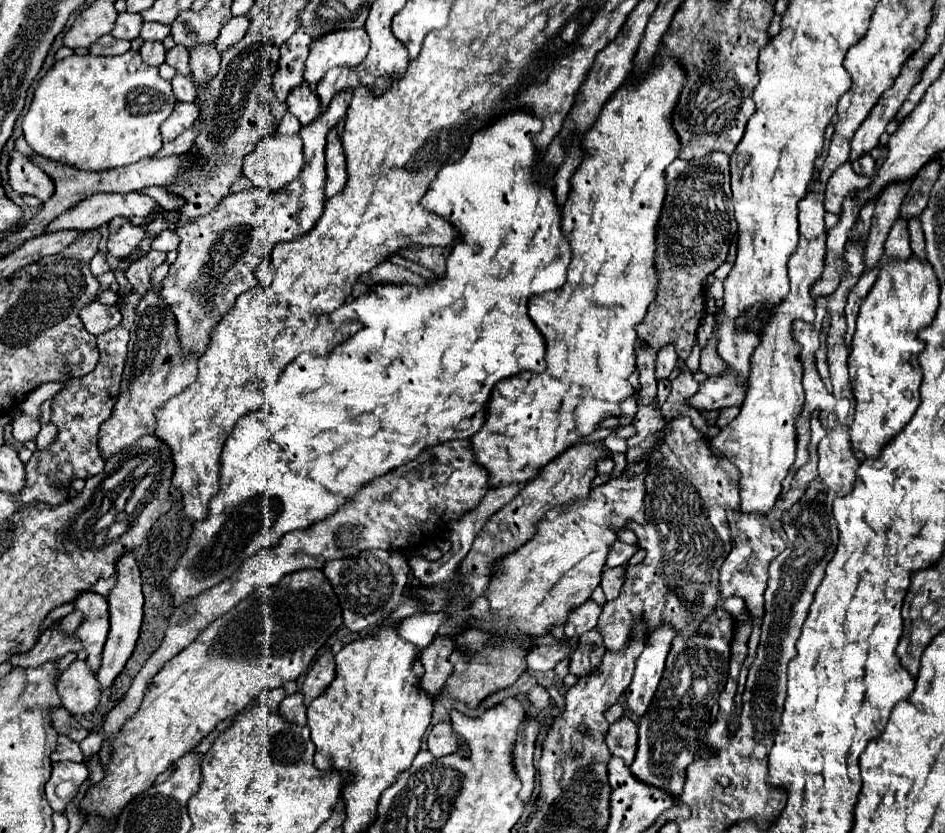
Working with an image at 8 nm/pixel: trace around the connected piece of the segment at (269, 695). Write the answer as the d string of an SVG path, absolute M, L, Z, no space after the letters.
M275 688L275 690L267 690L267 692L263 692L251 706L267 706L269 710L277 710L279 708L279 704L281 704L281 700L285 698L287 694L285 694L285 690L283 688Z

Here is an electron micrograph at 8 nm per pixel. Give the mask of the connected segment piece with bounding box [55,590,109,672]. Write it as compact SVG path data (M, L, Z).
M83 590L75 598L75 610L55 624L59 624L61 632L71 634L83 644L83 650L87 652L87 666L89 670L99 670L101 650L109 632L109 602L105 596Z

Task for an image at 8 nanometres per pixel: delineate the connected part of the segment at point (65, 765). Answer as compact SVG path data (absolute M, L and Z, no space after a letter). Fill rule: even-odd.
M55 762L51 778L45 786L47 800L53 810L63 812L65 806L75 798L79 786L87 780L89 770L77 762Z

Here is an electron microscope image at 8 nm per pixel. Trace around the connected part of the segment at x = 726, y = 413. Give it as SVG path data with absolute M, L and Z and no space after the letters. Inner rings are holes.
M739 406L721 408L721 410L719 410L719 416L717 416L717 420L715 420L715 426L717 426L717 428L723 428L723 426L729 424L737 414L739 414Z

